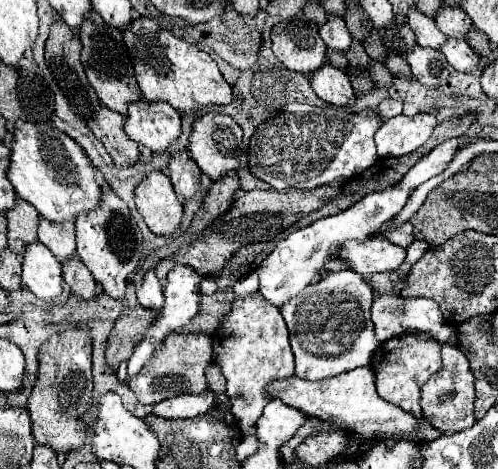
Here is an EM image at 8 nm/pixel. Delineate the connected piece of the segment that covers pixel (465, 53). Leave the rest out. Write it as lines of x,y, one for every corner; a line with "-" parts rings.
447,39
441,53
449,61
449,65
461,73
473,73
479,65
479,57
475,51
461,39

